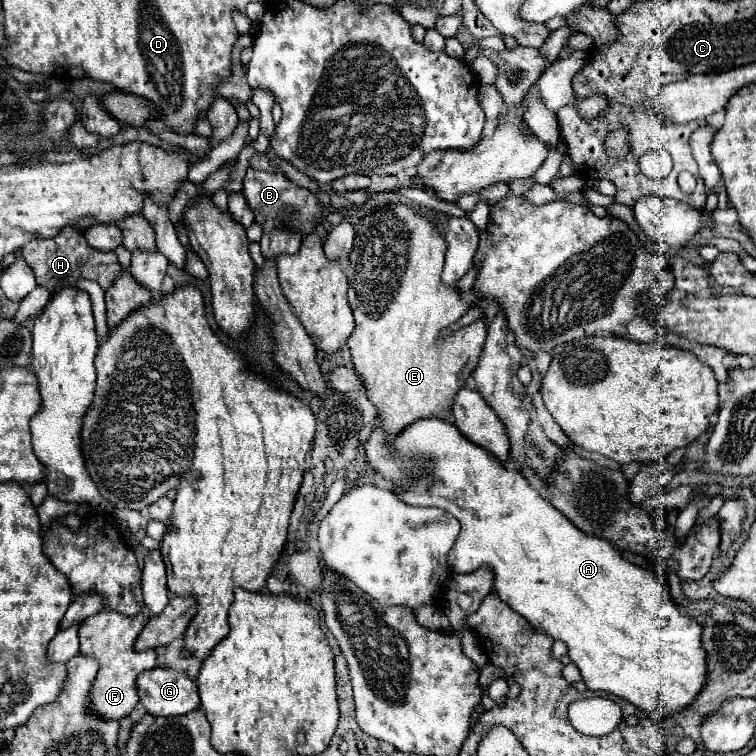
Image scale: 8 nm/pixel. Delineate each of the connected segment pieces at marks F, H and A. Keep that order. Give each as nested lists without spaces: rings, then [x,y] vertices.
[[[99,611],[91,615],[91,619],[85,619],[79,625],[79,653],[87,657],[95,657],[99,663],[99,671],[87,699],[89,711],[105,721],[111,721],[111,719],[119,721],[135,709],[139,701],[135,691],[135,679],[139,677],[139,673],[155,667],[157,655],[153,649],[141,651],[141,653],[133,649],[137,633],[143,629],[145,623],[147,623],[147,617],[143,617],[143,613],[139,613],[137,617],[125,617],[115,611],[113,613]]]
[[[65,227],[63,233],[59,233],[55,239],[31,240],[22,248],[22,255],[35,274],[37,285],[49,289],[51,295],[63,287],[75,287],[79,279],[97,281],[101,283],[101,289],[107,291],[123,271],[115,253],[93,251],[93,247],[87,245],[83,233],[75,227]]]
[[[421,419],[407,427],[393,447],[381,443],[381,437],[383,431],[375,429],[365,441],[365,453],[369,465],[395,483],[395,495],[411,505],[439,507],[461,523],[459,537],[449,551],[449,569],[453,573],[471,573],[481,565],[489,565],[495,571],[493,587],[499,599],[517,611],[529,627],[545,631],[551,639],[567,645],[569,659],[579,669],[589,691],[607,691],[629,701],[655,723],[683,713],[697,699],[707,681],[707,653],[701,645],[703,629],[697,619],[677,609],[664,577],[629,563],[605,539],[577,529],[517,469],[509,471],[499,465],[491,453],[465,439],[451,423]]]

